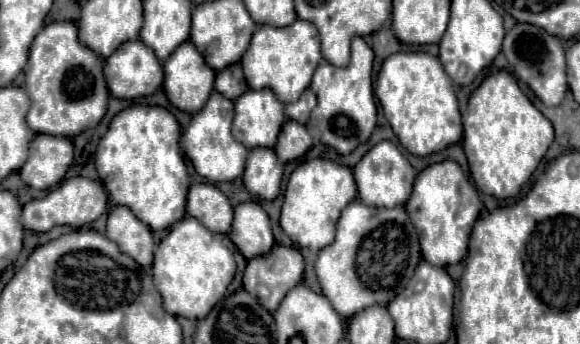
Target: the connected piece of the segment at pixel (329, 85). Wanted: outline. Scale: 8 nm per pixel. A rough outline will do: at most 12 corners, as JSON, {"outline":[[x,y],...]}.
{"outline":[[357,36],[345,68],[321,62],[309,124],[351,154],[377,126],[373,50]]}

